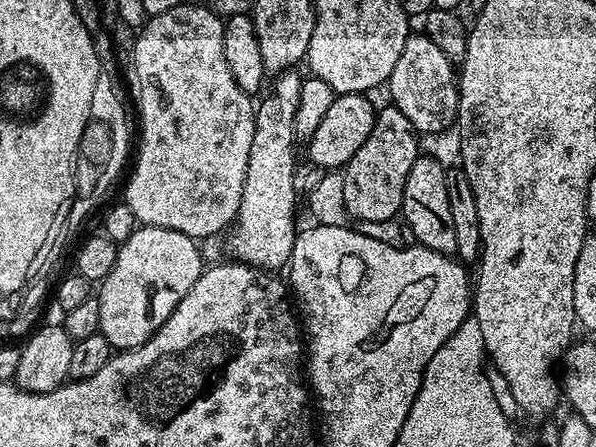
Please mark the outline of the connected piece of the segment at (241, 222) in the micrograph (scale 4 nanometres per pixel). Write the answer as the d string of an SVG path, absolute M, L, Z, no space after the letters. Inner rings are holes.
M296 69L280 72L271 80L272 92L268 96L265 94L259 100L254 117L254 142L250 144L250 161L246 165L246 185L242 185L242 201L238 205L236 221L230 228L231 258L247 263L250 267L261 267L263 271L273 273L287 268L298 234L298 226L296 227L296 151L292 148L298 143L294 129L294 113L298 113L298 96L302 93L304 84L304 79L298 72L299 70Z

